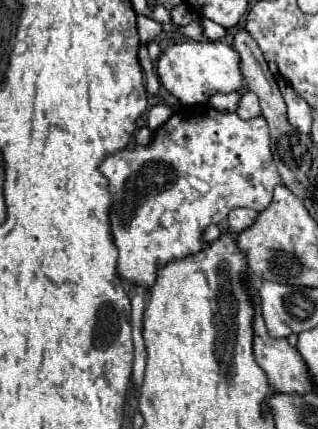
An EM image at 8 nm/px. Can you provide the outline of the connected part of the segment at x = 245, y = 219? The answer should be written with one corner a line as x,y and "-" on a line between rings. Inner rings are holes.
245,207
231,209
227,215
227,227
235,233
241,233
255,221
255,217
257,217
257,211
253,209
245,209

